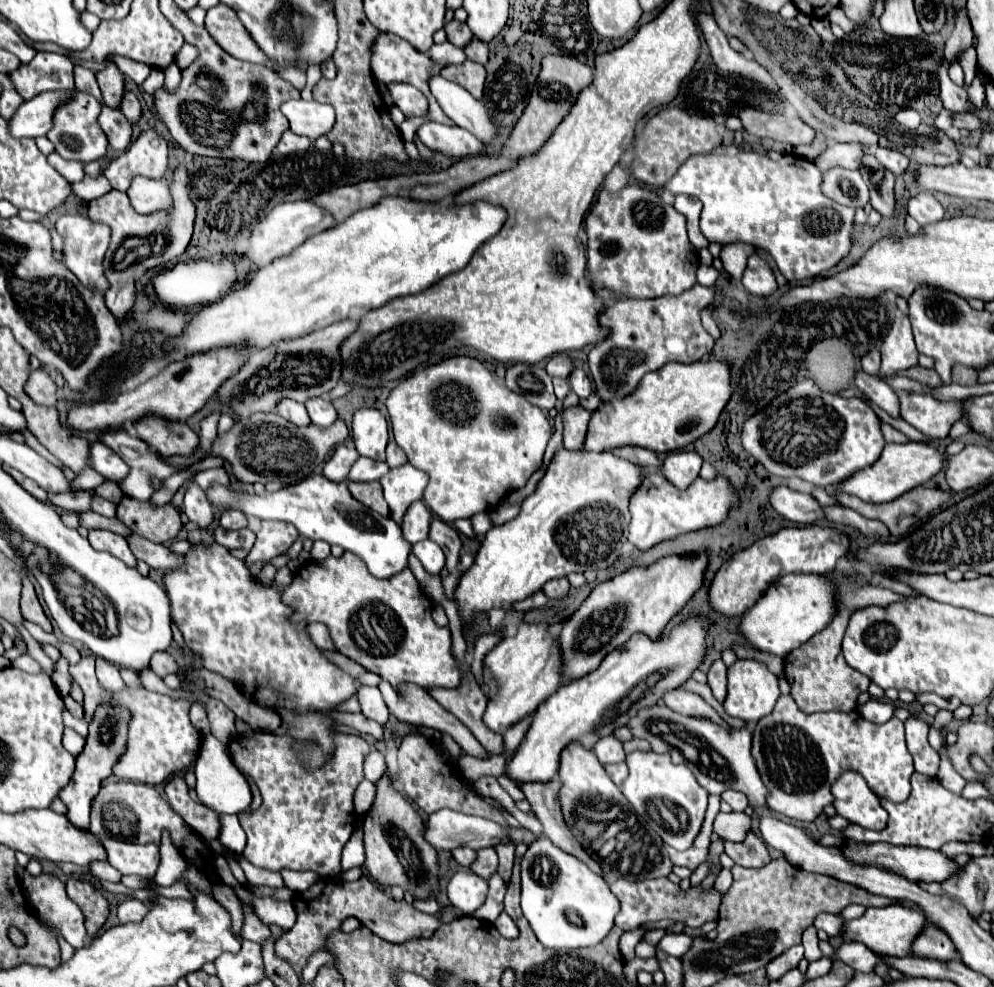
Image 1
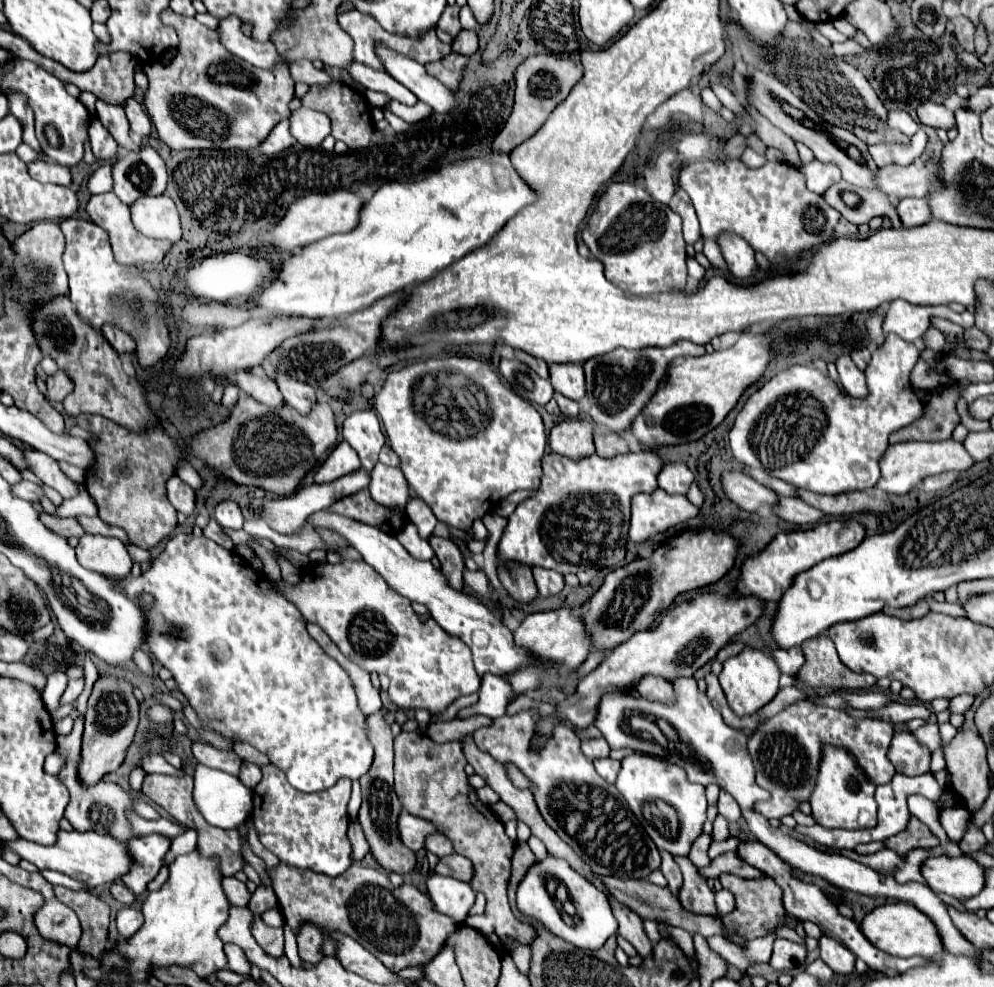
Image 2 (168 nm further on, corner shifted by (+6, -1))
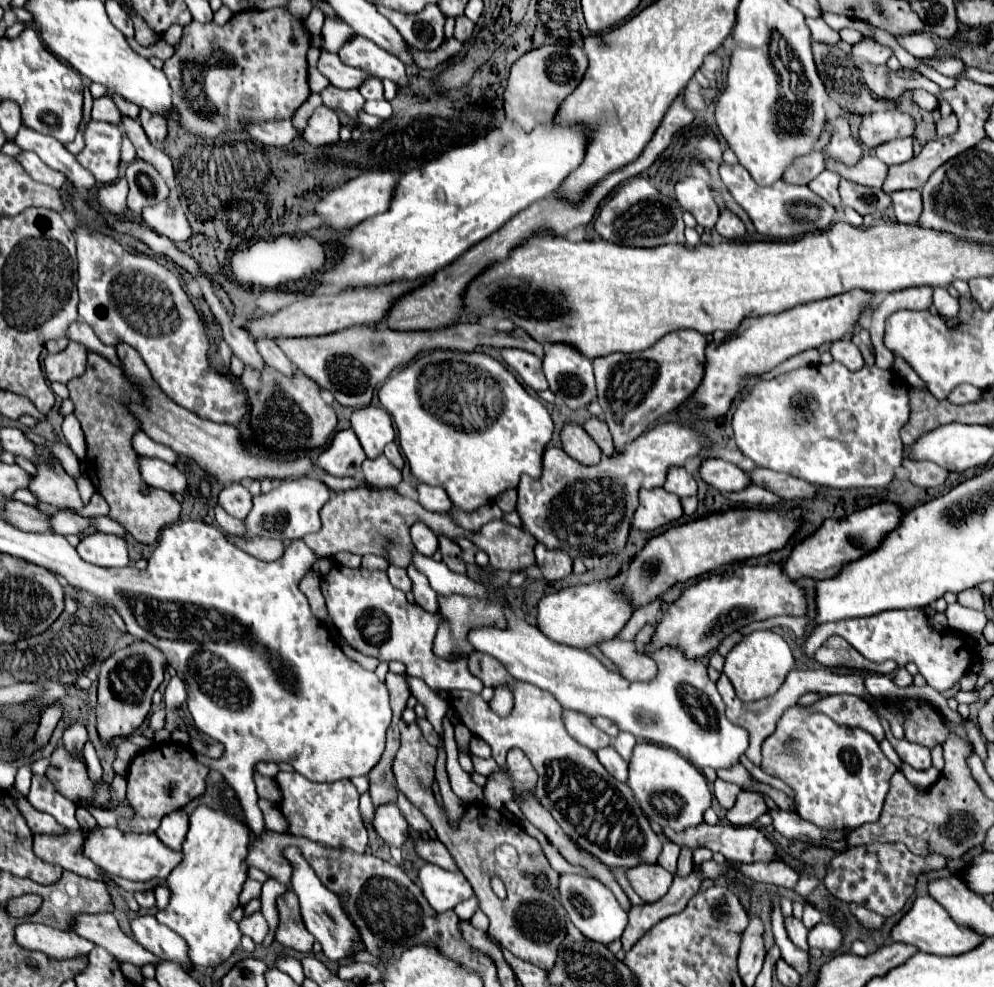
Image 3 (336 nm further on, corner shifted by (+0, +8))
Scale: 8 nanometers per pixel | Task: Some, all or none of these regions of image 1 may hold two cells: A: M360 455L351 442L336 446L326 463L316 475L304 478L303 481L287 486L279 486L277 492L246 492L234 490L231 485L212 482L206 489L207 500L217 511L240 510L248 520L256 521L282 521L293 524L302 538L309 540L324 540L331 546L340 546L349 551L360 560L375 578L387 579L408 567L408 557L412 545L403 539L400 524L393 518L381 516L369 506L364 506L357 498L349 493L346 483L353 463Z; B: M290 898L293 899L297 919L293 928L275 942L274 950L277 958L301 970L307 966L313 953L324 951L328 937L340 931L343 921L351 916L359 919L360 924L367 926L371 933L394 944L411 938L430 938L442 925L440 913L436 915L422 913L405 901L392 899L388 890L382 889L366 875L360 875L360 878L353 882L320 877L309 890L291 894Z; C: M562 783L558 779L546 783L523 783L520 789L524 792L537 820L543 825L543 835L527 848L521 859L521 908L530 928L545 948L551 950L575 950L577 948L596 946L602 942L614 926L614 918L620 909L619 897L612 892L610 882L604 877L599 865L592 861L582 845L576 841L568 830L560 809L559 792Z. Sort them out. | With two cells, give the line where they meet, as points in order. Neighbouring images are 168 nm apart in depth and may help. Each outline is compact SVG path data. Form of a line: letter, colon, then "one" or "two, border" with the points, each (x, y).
A: two, border (320, 471), (332, 481), (345, 482)
B: one
C: two, border (543, 835), (546, 835), (561, 849), (584, 861), (603, 877)

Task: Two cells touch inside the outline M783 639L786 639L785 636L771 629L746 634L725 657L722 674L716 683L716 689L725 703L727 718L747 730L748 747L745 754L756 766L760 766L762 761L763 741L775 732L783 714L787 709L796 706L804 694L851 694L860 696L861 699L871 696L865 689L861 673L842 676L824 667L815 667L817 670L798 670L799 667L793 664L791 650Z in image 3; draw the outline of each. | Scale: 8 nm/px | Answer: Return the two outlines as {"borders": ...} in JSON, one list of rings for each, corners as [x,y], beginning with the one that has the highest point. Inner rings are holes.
{"borders":[[[[771,629],[756,630],[746,634],[727,654],[722,673],[729,678],[740,701],[755,702],[770,698],[781,689],[789,671],[796,668],[791,650],[783,639],[786,639],[785,636]]],[[[796,667],[789,671],[781,689],[770,698],[764,698],[763,701],[740,701],[735,695],[735,689],[733,689],[733,686],[725,673],[722,673],[717,680],[716,689],[725,703],[727,718],[733,722],[733,724],[737,724],[737,726],[743,727],[743,729],[747,730],[748,747],[745,754],[751,762],[756,764],[756,766],[760,766],[762,761],[763,741],[775,732],[778,722],[783,714],[786,713],[787,709],[796,706],[797,701],[804,694],[807,694],[808,692],[817,692],[823,696],[851,694],[860,696],[861,699],[871,696],[865,689],[864,678],[861,673],[845,674],[845,676],[842,676],[841,674],[834,673],[832,669],[824,669],[824,667],[815,667],[817,670],[798,670],[798,668],[799,667]]]]}

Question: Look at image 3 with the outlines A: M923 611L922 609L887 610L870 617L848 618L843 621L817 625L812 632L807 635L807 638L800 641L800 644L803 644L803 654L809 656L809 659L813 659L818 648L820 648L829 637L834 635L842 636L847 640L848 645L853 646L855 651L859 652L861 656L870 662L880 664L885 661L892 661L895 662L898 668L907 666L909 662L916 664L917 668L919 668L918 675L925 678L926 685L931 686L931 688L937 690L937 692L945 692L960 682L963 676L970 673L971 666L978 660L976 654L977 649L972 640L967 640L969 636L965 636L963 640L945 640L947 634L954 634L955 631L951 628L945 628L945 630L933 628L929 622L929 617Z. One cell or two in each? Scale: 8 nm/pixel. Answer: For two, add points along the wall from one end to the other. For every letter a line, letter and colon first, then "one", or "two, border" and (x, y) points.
A: one

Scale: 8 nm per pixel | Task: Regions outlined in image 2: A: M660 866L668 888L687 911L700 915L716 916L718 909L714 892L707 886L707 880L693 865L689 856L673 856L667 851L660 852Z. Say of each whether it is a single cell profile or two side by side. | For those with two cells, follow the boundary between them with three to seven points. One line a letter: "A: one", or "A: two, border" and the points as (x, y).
A: two, border (674, 856), (674, 860), (681, 873), (681, 885), (678, 895)

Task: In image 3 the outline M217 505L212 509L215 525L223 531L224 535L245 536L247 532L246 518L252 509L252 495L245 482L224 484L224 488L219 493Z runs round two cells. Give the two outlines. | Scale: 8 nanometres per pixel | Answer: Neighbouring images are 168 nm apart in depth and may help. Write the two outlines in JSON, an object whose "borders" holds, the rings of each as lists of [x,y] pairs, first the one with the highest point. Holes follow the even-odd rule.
{"borders":[[[[245,482],[224,484],[224,488],[219,493],[218,504],[238,520],[246,520],[252,509],[252,495]]],[[[217,503],[212,509],[212,514],[215,519],[215,525],[223,531],[224,535],[245,536],[247,532],[246,520],[238,520],[227,514]]]]}

